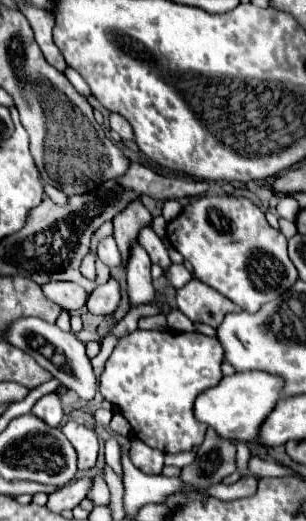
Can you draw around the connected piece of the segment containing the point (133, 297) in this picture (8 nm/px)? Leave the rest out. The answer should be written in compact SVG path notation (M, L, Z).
M137 240L129 248L129 260L127 260L125 268L127 268L127 284L129 284L131 306L149 304L149 302L157 300L155 288L151 286L149 254L147 254L147 250L143 250L143 246L139 246Z

